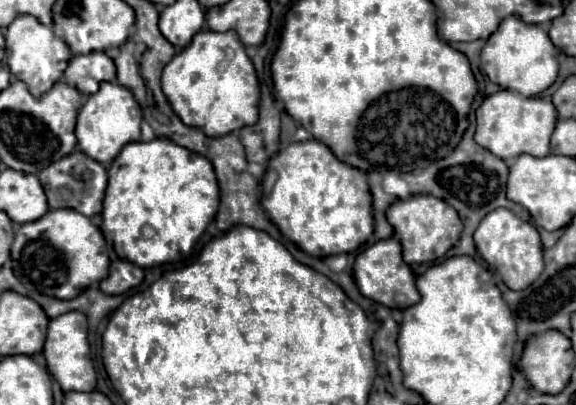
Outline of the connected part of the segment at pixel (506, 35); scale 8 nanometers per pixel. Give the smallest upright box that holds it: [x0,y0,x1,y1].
[480,17,558,97]

